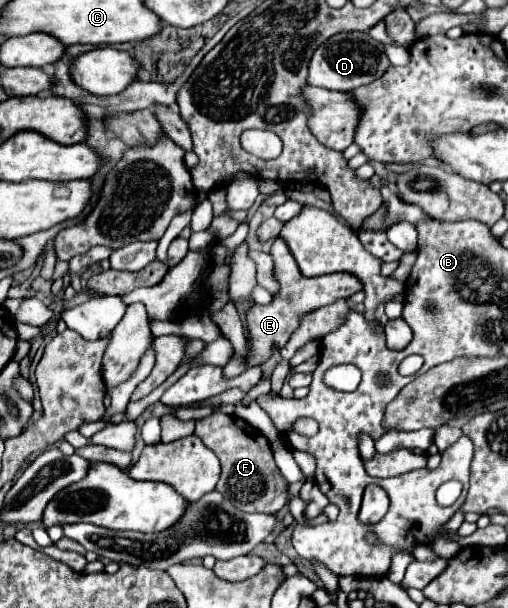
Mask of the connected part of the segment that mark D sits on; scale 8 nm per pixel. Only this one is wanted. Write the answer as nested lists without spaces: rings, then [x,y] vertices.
[[[350,31],[336,33],[326,43],[322,43],[308,65],[308,85],[324,87],[330,91],[352,91],[360,85],[366,85],[384,75],[388,69],[388,57],[384,55],[384,45],[374,41],[368,33]]]

